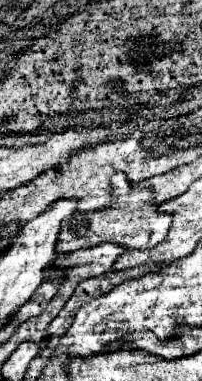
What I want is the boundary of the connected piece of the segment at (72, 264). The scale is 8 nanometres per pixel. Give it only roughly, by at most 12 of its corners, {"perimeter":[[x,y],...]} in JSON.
{"perimeter":[[116,243],[60,255],[54,267],[71,270],[44,313],[46,329],[83,279],[108,273],[126,247]]}

